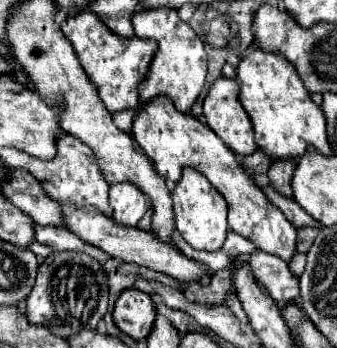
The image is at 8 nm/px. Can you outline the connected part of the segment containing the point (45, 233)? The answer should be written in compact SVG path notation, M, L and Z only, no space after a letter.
M34 225L34 237L38 243L50 247L52 251L80 251L90 255L92 259L104 263L108 259L106 253L102 253L98 247L88 245L84 241L80 241L76 235L72 235L68 229L64 227L42 227L42 225Z

